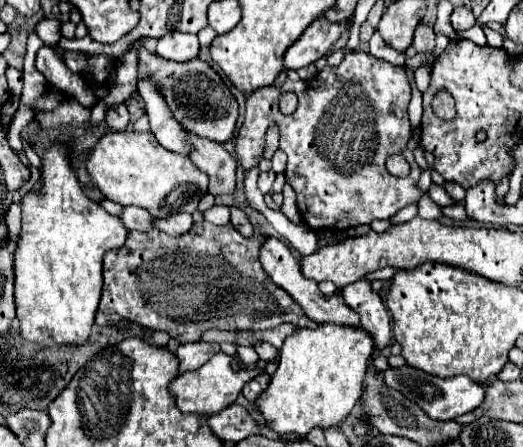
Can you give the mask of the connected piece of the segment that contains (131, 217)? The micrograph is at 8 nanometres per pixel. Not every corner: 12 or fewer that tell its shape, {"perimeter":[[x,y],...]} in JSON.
{"perimeter":[[123,207],[119,213],[127,229],[151,231],[151,217],[141,207]]}

